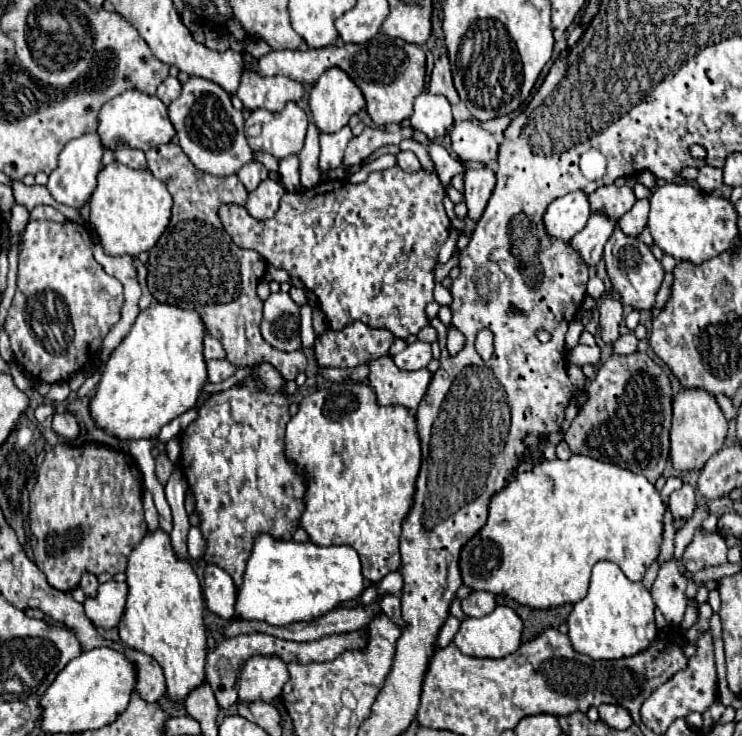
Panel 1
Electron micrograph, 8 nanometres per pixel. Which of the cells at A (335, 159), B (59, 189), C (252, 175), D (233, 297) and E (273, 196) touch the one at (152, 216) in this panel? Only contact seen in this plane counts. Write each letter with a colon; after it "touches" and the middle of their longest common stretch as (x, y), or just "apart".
A: apart
B: touches (95, 186)
C: apart
D: touches (171, 206)
E: apart

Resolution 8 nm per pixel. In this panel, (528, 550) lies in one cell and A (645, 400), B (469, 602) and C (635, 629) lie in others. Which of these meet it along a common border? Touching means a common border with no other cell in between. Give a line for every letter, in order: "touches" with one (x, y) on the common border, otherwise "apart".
A: touches (615, 464)
B: touches (487, 591)
C: touches (591, 572)

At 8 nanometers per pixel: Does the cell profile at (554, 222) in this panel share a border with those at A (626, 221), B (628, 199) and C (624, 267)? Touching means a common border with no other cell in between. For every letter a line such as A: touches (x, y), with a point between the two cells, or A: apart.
A: apart
B: touches (589, 205)
C: apart

